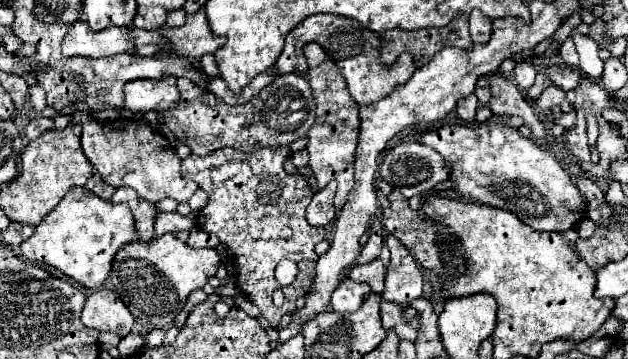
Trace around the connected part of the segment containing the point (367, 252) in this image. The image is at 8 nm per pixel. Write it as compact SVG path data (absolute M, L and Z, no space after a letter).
M374 220L368 244L360 250L360 258L352 266L348 266L348 270L354 268L354 266L360 266L360 264L368 264L372 260L378 260L380 258L380 248L382 248L382 226L380 226L378 220Z

